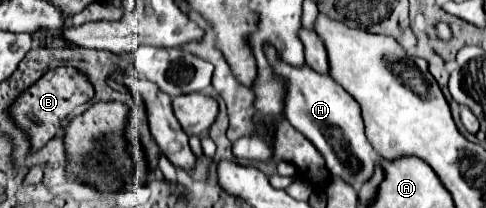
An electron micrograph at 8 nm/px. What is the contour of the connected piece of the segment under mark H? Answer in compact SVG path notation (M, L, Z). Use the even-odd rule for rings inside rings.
M268 49L268 61L272 61L272 69L276 69L276 73L288 81L288 97L284 97L284 119L316 145L316 149L326 159L326 169L332 175L342 177L358 191L372 177L378 157L366 139L358 103L330 75L316 73L314 69L308 69L308 65L284 65L284 61L276 61L276 53L272 53L272 49Z

